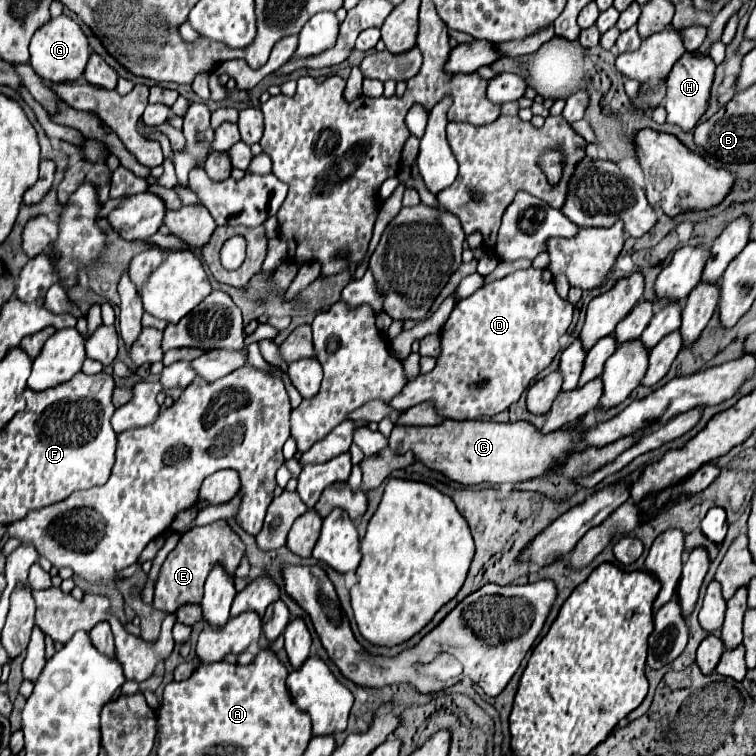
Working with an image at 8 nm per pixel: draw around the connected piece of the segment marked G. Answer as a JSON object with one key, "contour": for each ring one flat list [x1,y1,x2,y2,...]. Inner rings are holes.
{"contour":[[58,16,50,20,48,24,38,30,30,42,30,66,34,72,44,78,50,84,60,84,60,82,76,82,88,64,92,50,88,46,88,40,80,26,68,18,68,16]]}

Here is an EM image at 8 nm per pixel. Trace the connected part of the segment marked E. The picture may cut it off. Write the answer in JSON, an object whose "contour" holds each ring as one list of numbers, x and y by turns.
{"contour":[[216,520,212,524,192,528,186,532,178,546,168,554,160,578,156,582,156,594,154,594,154,608,162,612,174,614,184,604,198,604,202,600,202,588,210,574,210,570,216,564,222,564,224,570,234,576,240,560,244,556,244,544,242,540,232,532,232,528,226,524,226,520]]}

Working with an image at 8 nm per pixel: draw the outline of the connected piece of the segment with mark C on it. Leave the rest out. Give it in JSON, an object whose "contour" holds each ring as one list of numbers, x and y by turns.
{"contour":[[444,420,438,426,394,426,392,434,390,434,390,448,396,454,404,454,408,450,414,452,414,456,428,466,434,472,444,474,446,478,450,478,452,482,458,482,462,486,474,486,474,484,482,484,482,482,490,482,490,484,518,484,536,476,542,476,548,472,554,456,562,456,562,448,566,448,566,444,570,444,570,440,578,440,578,432,582,430,582,426,578,426,574,432,570,430,560,430,560,432,552,432,542,436,540,430,536,430,532,424,528,422,514,422,514,424,496,424,496,422,480,422,480,420,466,420,466,422,456,422,456,420]]}

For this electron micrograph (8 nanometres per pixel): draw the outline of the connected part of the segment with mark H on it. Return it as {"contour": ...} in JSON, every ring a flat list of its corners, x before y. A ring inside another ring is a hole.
{"contour":[[686,52,682,56,682,60,678,60,678,64,674,64,670,76,668,76,668,92,664,98,664,108,668,112,668,122,680,126,684,132,690,132,698,120,704,116,706,108,708,108,708,100,710,100,710,88,712,88,712,80,714,80,714,62,708,56,706,60,698,60,694,58,692,52]]}

